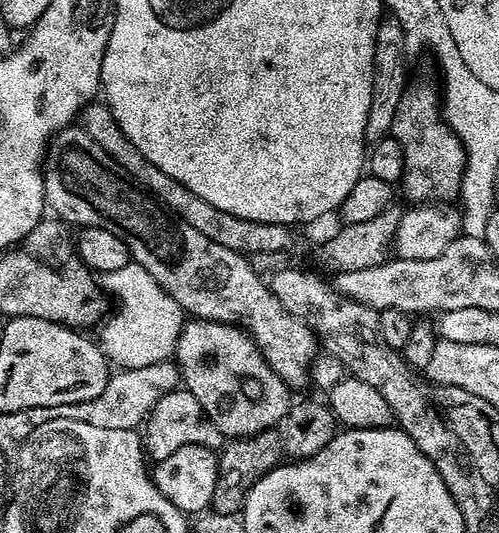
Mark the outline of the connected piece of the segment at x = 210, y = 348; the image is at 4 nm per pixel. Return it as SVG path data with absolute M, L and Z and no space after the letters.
M197 318L184 322L179 340L176 341L173 359L179 364L182 386L189 393L193 393L197 401L201 401L201 409L205 409L213 425L217 425L224 437L242 437L278 428L285 413L291 408L293 396L287 383L281 381L279 374L267 364L265 357L259 352L258 345L238 325Z

